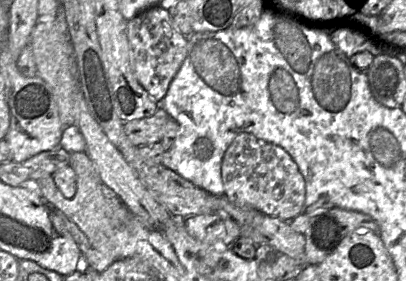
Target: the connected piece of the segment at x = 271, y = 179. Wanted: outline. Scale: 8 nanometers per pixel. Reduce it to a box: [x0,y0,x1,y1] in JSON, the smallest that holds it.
[221,134,305,222]

